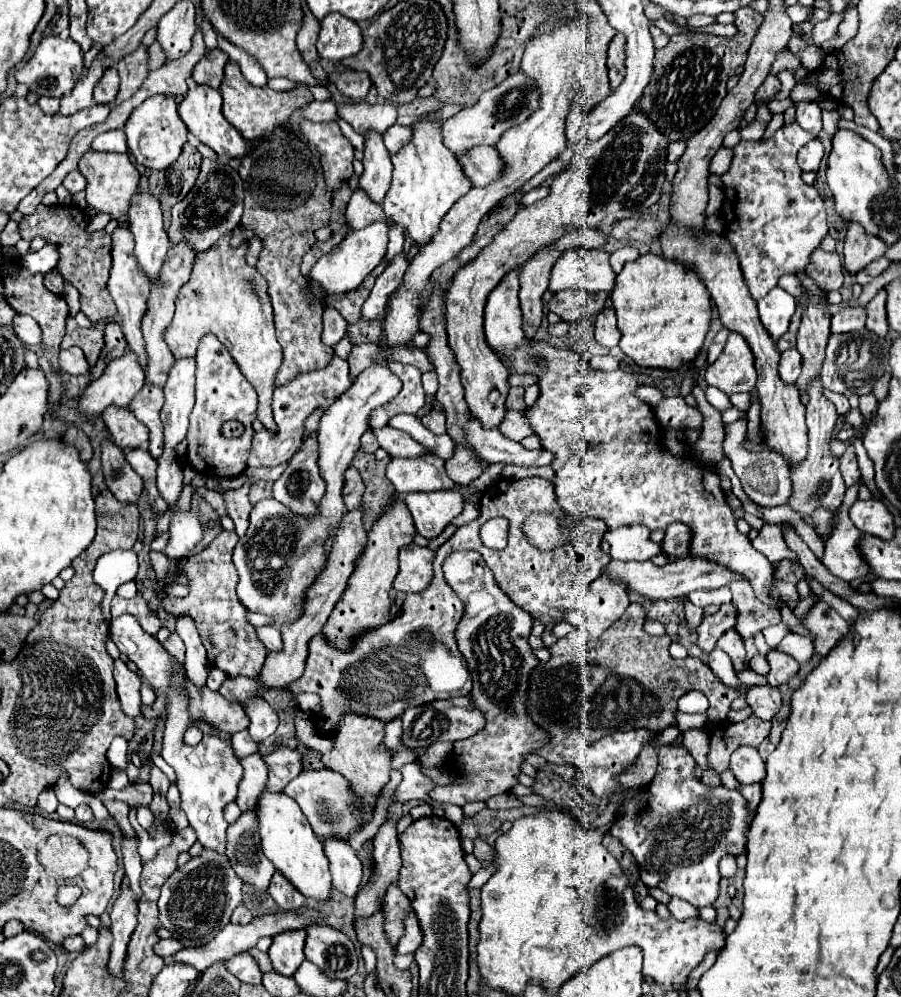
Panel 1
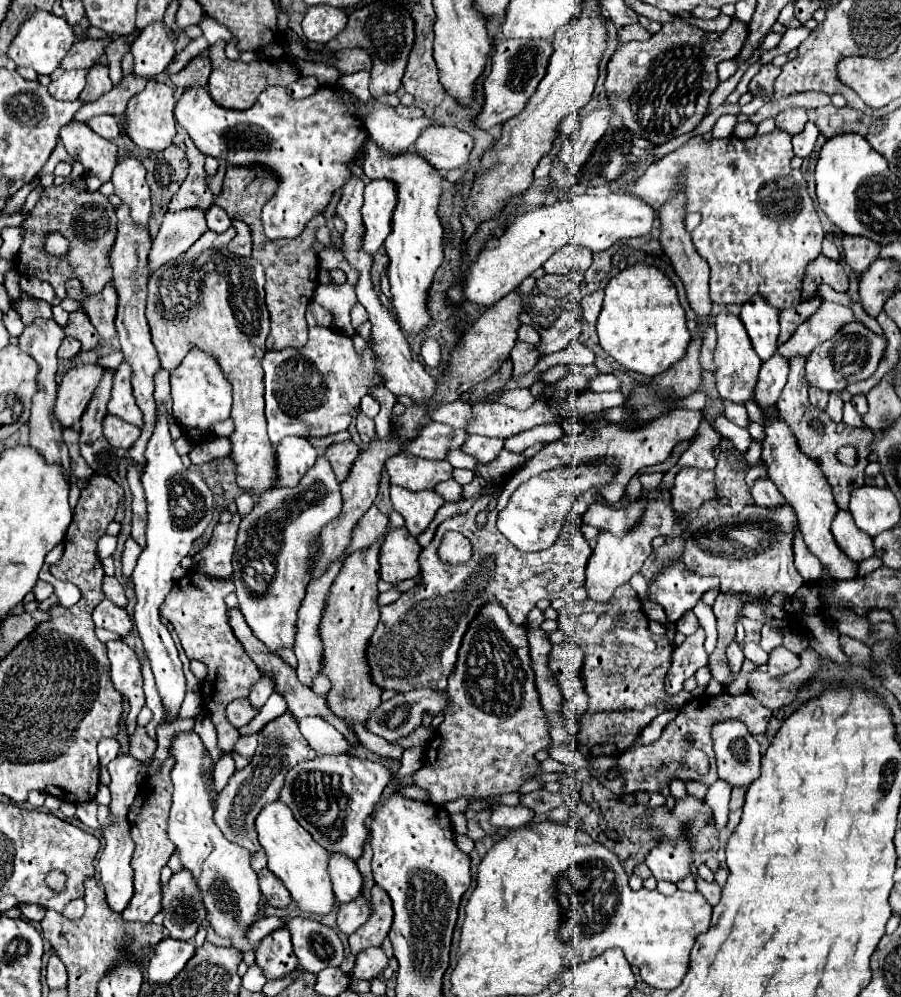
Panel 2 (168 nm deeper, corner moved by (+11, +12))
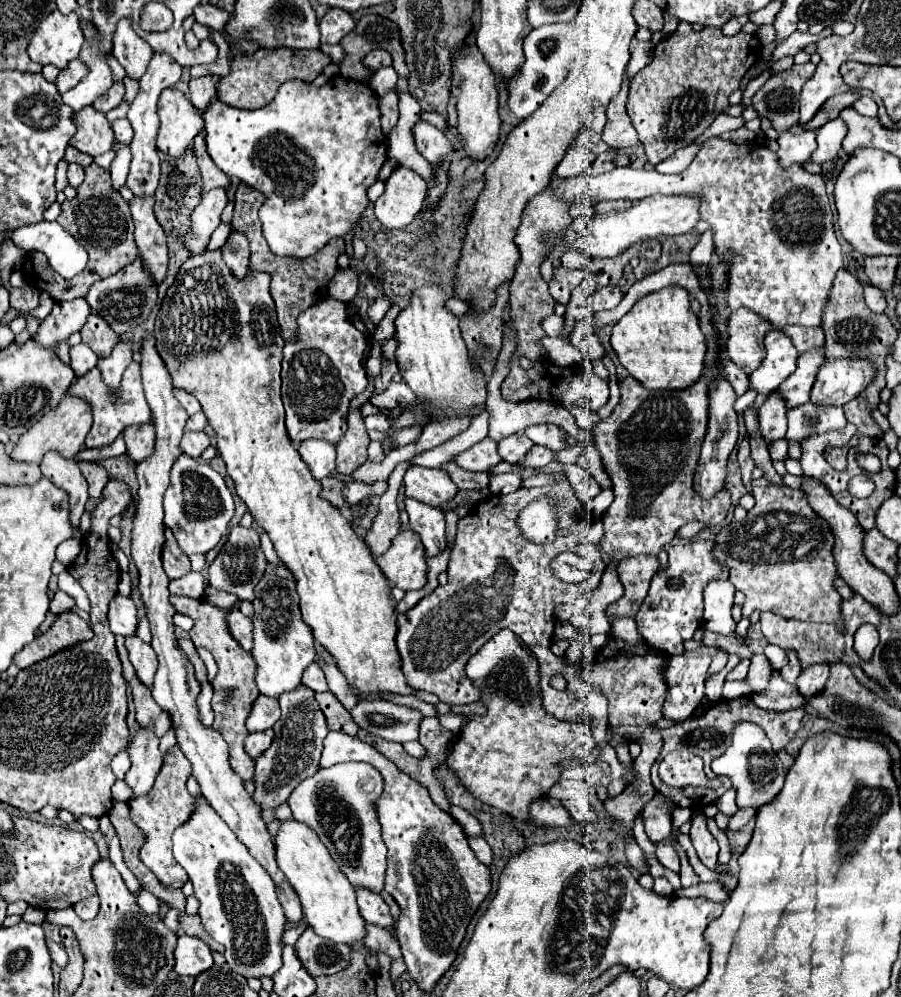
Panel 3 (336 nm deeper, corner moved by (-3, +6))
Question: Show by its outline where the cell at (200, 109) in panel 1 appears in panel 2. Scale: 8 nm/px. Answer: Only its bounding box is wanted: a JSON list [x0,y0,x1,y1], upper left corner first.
[175,87,367,239]

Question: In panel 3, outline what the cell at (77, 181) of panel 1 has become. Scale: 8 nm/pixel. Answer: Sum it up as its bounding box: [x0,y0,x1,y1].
[67,163,83,187]

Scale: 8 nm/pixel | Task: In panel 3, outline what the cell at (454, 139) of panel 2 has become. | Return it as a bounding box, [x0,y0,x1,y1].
[413,119,455,165]

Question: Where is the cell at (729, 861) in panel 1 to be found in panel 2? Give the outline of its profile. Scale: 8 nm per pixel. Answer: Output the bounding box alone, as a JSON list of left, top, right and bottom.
[705,779,731,831]

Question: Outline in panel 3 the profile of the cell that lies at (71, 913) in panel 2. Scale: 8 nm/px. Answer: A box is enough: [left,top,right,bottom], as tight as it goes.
[73,895,99,919]

